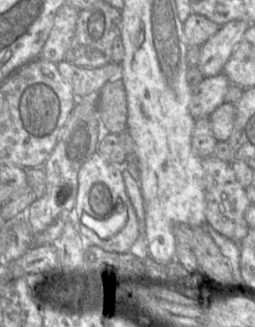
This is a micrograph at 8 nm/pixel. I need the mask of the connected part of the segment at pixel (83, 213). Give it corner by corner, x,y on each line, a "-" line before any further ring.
95,152
78,171
76,222
92,244
108,252
129,252
139,235
138,219
126,193
122,167

